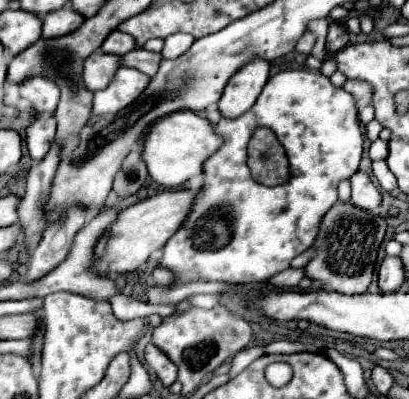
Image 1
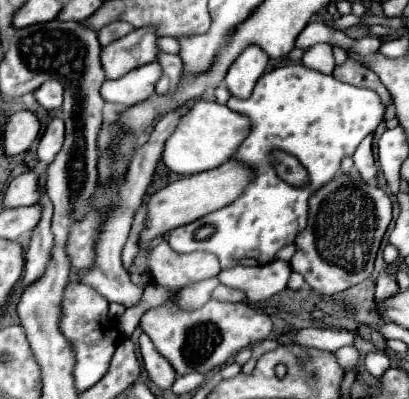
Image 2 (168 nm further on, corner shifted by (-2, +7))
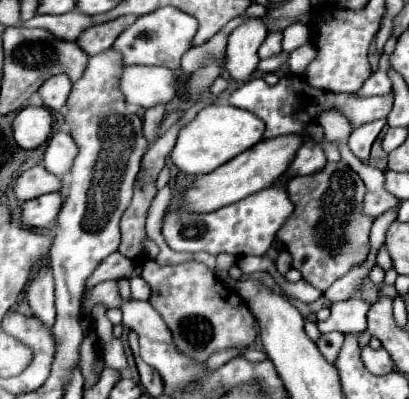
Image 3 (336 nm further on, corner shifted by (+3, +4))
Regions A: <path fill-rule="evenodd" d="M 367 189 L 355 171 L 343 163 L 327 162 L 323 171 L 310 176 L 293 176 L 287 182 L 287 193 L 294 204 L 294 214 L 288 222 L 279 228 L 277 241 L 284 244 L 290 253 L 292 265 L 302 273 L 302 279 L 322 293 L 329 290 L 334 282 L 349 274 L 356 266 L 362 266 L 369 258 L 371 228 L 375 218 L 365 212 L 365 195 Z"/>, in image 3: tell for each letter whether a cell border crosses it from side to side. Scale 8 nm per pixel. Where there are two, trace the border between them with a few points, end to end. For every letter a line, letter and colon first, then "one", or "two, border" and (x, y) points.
A: one

